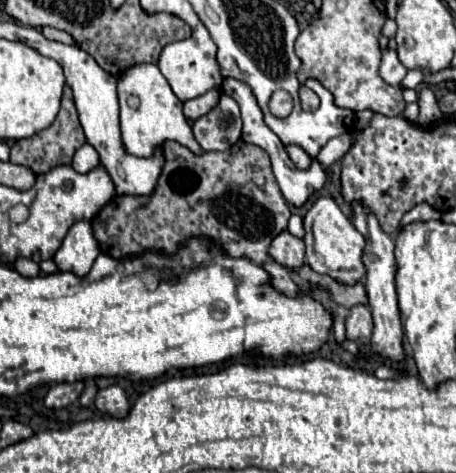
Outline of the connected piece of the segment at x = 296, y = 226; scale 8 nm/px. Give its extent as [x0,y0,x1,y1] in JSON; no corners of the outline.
[288,215,304,239]

